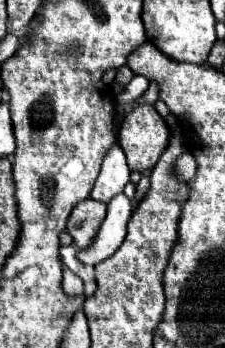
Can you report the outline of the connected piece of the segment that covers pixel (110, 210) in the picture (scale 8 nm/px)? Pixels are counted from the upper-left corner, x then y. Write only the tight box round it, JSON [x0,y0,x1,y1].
[77,194,133,266]

